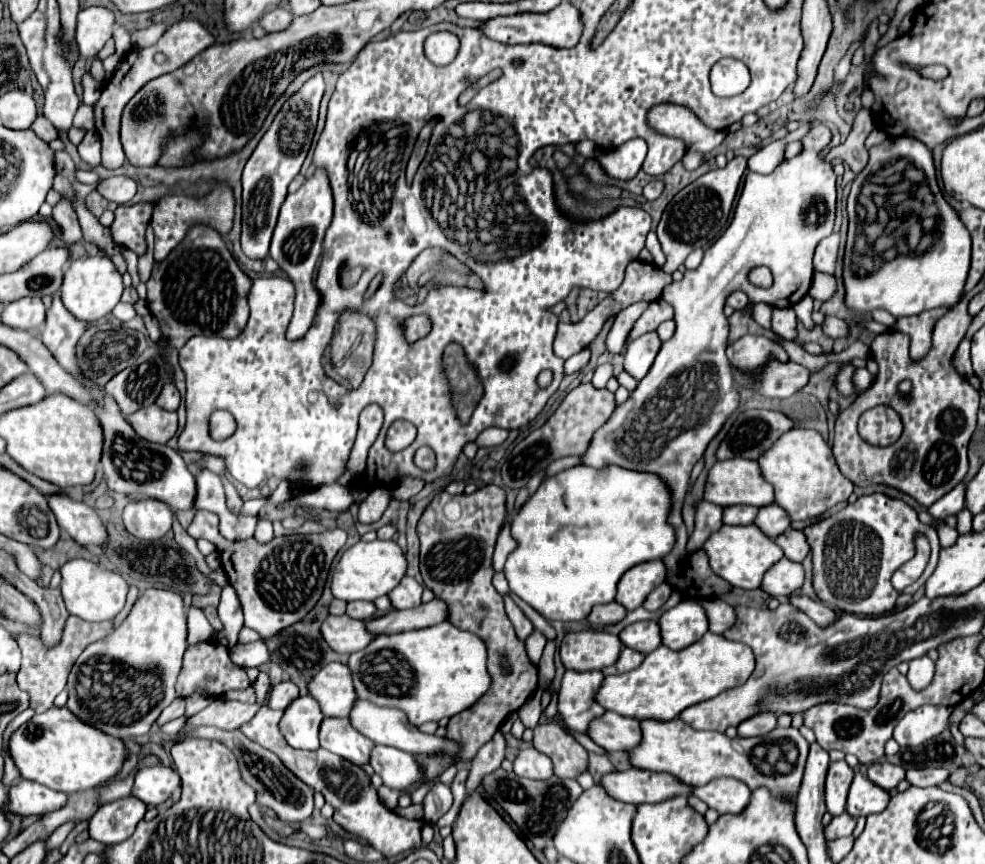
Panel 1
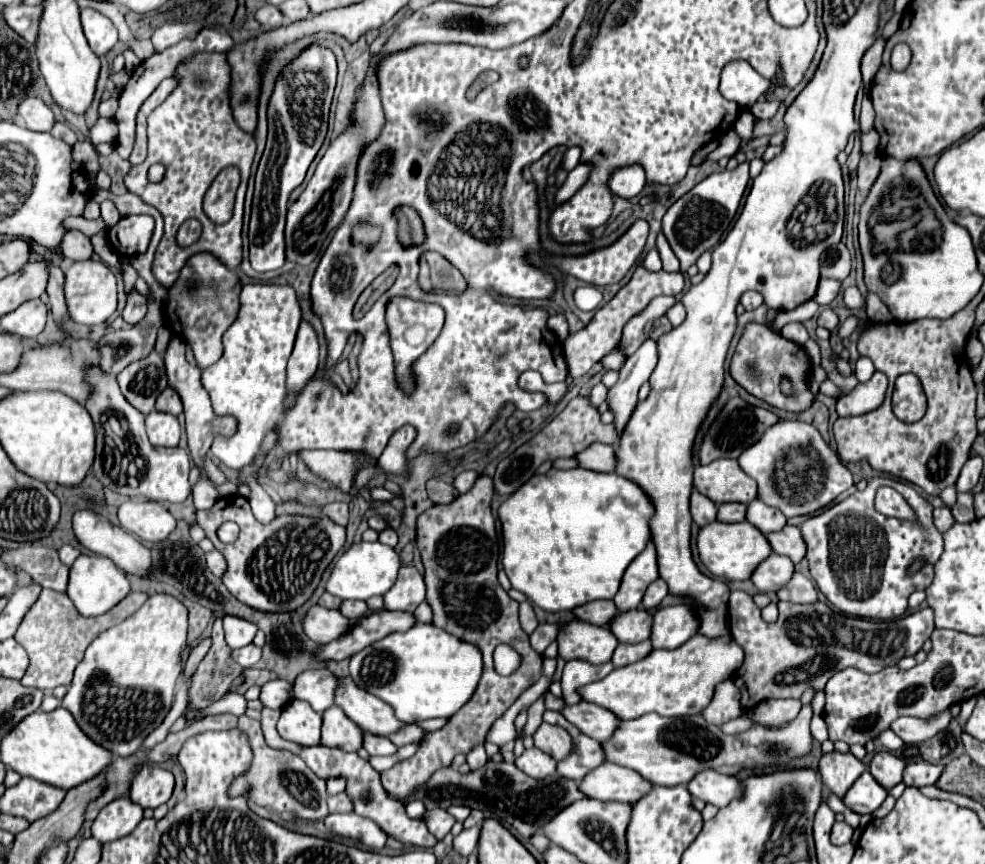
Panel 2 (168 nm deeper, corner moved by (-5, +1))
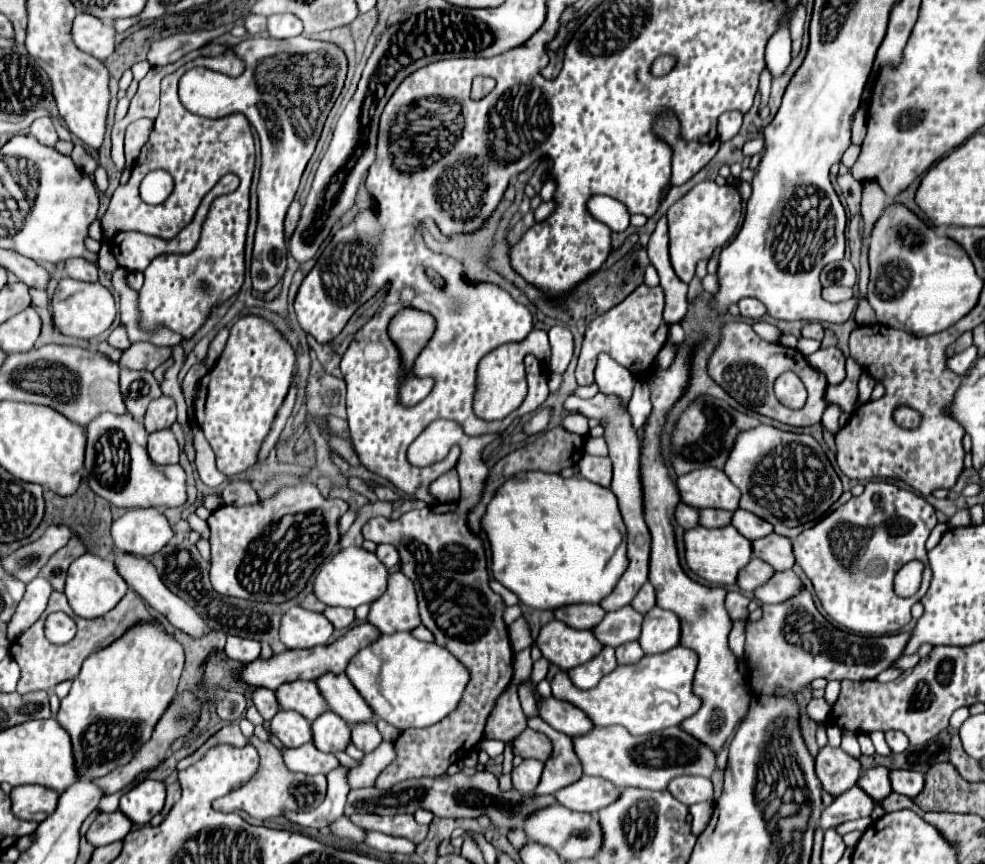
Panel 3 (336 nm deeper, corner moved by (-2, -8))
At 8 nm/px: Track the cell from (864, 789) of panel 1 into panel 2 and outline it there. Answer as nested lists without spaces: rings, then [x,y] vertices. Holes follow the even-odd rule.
[[[864,771],[848,789],[842,801],[854,813],[864,815],[864,813],[874,813],[884,803],[886,795],[888,793],[878,785],[878,781],[868,771]]]

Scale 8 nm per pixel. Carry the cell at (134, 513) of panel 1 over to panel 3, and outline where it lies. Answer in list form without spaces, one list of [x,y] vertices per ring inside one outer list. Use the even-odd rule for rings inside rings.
[[[133,508],[113,522],[111,536],[117,550],[151,556],[171,540],[173,530],[161,510]]]

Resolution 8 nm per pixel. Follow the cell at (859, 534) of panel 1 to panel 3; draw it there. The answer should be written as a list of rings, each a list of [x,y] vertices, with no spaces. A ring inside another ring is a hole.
[[[869,482],[861,496],[851,498],[813,528],[803,530],[793,540],[793,552],[797,564],[811,580],[825,612],[835,622],[855,634],[895,634],[911,622],[911,606],[919,602],[929,588],[931,566],[927,560],[925,540],[935,524],[935,508],[923,496],[889,482]],[[873,494],[881,494],[881,508],[873,504]],[[909,560],[925,562],[923,582],[915,596],[899,598],[893,592],[893,576]],[[875,562],[883,564],[883,572],[865,572]]]

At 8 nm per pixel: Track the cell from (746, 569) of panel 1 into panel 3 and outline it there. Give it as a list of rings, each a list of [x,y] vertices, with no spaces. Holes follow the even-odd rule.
[[[697,526],[685,532],[685,558],[689,568],[703,580],[719,586],[731,586],[737,582],[739,572],[751,562],[753,548],[751,542],[743,534],[739,534],[733,526],[715,528],[715,530]]]

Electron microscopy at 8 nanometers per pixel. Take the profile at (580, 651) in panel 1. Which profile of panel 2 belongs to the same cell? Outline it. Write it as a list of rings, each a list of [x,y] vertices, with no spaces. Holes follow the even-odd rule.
[[[572,619],[560,627],[558,637],[558,655],[564,661],[586,659],[594,665],[606,663],[612,659],[618,639],[608,631],[608,627],[596,627],[580,619]]]

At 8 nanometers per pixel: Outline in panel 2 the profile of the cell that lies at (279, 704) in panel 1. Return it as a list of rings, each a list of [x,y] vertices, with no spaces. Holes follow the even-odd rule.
[[[274,679],[262,685],[260,701],[268,709],[282,709],[292,699],[292,685],[282,679]]]

